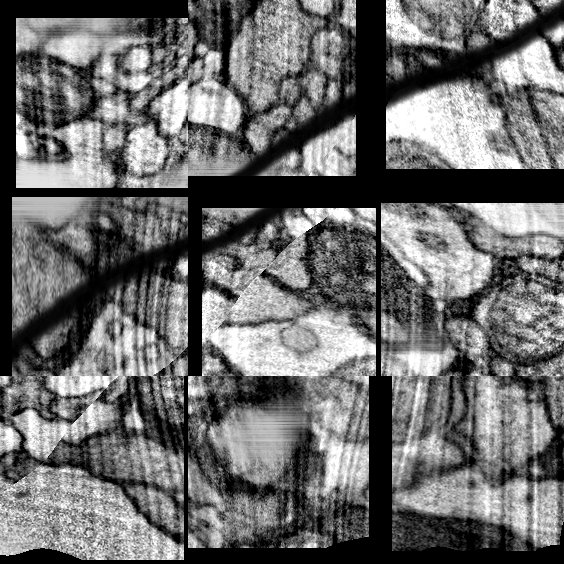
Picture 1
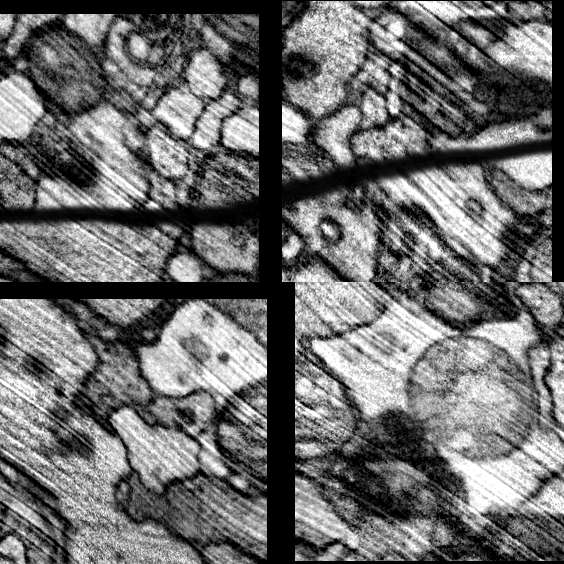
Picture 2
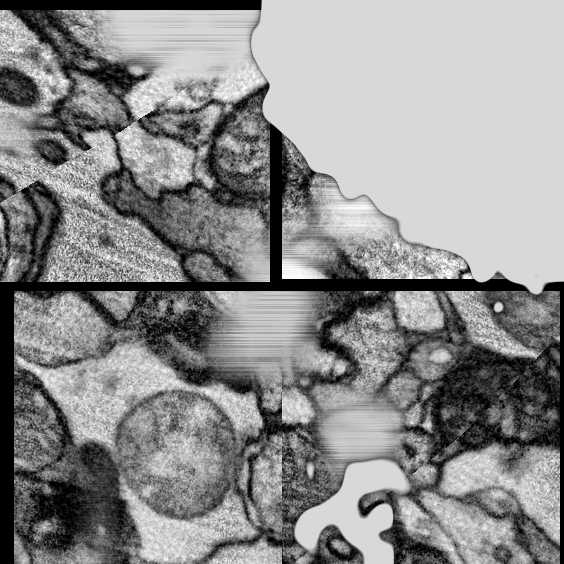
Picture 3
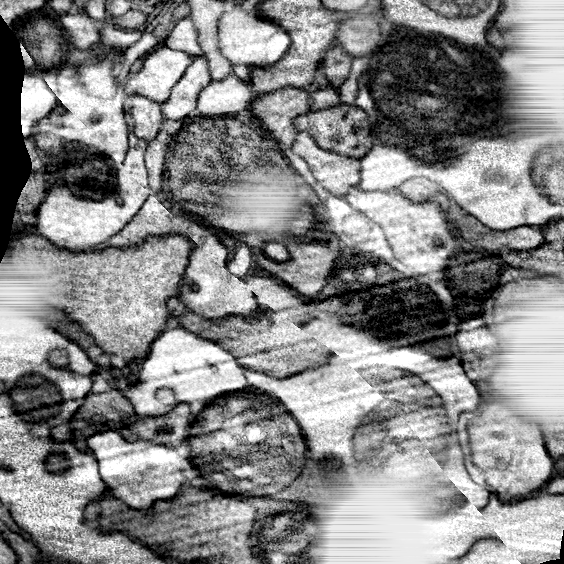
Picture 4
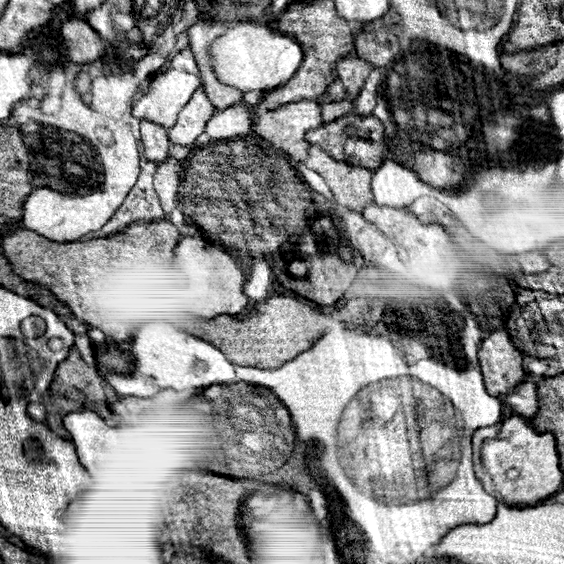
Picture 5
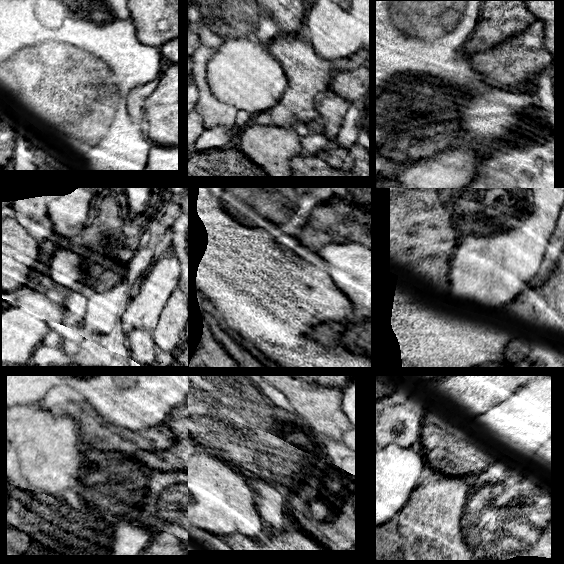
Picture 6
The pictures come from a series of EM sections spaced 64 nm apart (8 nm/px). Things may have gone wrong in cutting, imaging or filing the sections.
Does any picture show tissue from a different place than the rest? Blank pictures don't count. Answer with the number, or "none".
none

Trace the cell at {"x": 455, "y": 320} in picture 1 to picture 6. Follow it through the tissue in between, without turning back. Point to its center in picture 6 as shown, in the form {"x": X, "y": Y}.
{"x": 152, "y": 2}

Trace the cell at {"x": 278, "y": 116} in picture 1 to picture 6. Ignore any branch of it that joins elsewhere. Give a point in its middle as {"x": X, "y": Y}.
{"x": 270, "y": 146}

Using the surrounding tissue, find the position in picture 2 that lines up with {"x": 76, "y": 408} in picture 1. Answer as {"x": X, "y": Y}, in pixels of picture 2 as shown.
{"x": 179, "y": 411}

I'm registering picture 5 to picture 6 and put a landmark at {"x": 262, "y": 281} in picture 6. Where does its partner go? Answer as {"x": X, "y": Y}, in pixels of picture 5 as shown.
{"x": 22, "y": 471}

